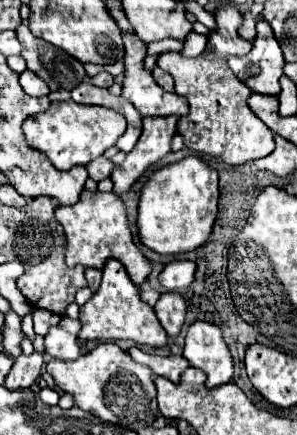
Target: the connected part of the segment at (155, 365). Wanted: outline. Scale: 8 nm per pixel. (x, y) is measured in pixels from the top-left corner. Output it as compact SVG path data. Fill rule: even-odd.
M130 348L130 356L134 362L148 366L156 376L164 376L174 384L178 384L180 374L190 366L184 360L184 356L156 356L156 354L146 354L140 348Z

